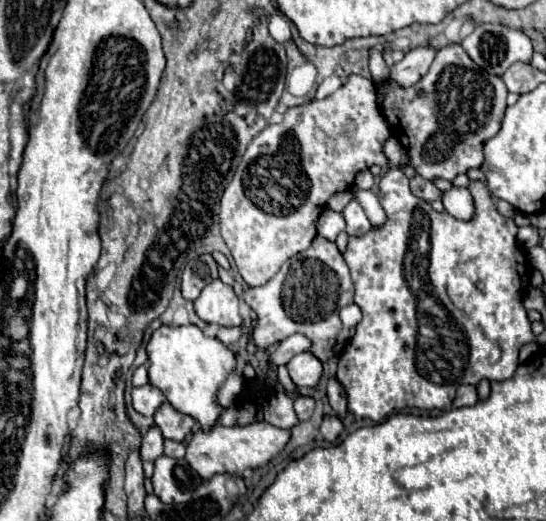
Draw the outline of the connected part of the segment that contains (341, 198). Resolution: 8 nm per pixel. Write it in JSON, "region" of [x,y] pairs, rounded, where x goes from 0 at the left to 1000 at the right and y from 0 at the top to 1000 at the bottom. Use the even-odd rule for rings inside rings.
{"region":[[[636,363],[636,367],[621,367],[621,370],[614,370],[614,374],[599,386],[599,397],[610,401],[610,405],[628,405],[632,393],[636,393],[643,382],[647,382],[647,374],[643,374],[639,363]]]}

